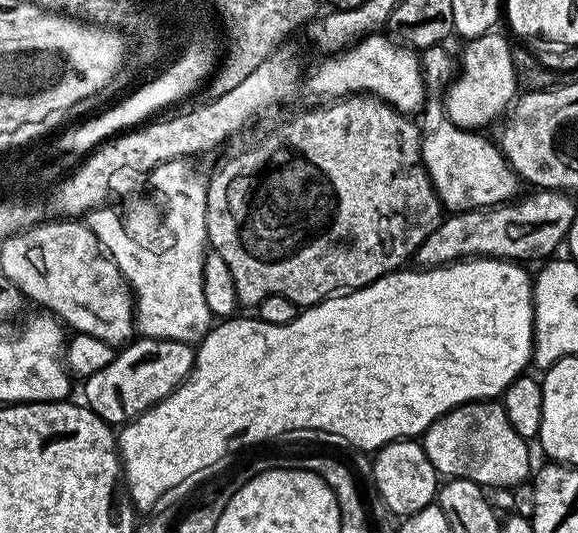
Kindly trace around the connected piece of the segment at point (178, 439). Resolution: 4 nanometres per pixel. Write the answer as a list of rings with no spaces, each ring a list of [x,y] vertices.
[[[468,259],[444,267],[410,269],[411,271],[400,269],[382,275],[369,285],[336,294],[332,298],[324,299],[322,303],[300,310],[299,316],[289,321],[289,325],[269,325],[257,317],[232,317],[216,322],[198,344],[195,364],[187,374],[187,380],[169,397],[165,397],[147,411],[142,411],[131,422],[122,424],[118,432],[119,458],[125,476],[125,486],[136,512],[150,512],[156,506],[154,503],[166,491],[181,486],[190,475],[221,462],[230,451],[247,447],[250,443],[263,443],[266,439],[275,439],[278,435],[289,434],[290,431],[324,431],[327,435],[340,435],[345,442],[352,443],[368,453],[374,453],[386,443],[411,441],[422,436],[423,432],[429,429],[429,425],[433,425],[433,421],[437,421],[462,403],[498,400],[507,390],[507,386],[528,370],[527,363],[529,367],[535,349],[535,292],[532,276],[529,271],[527,275],[523,267],[526,266],[510,259]]]

